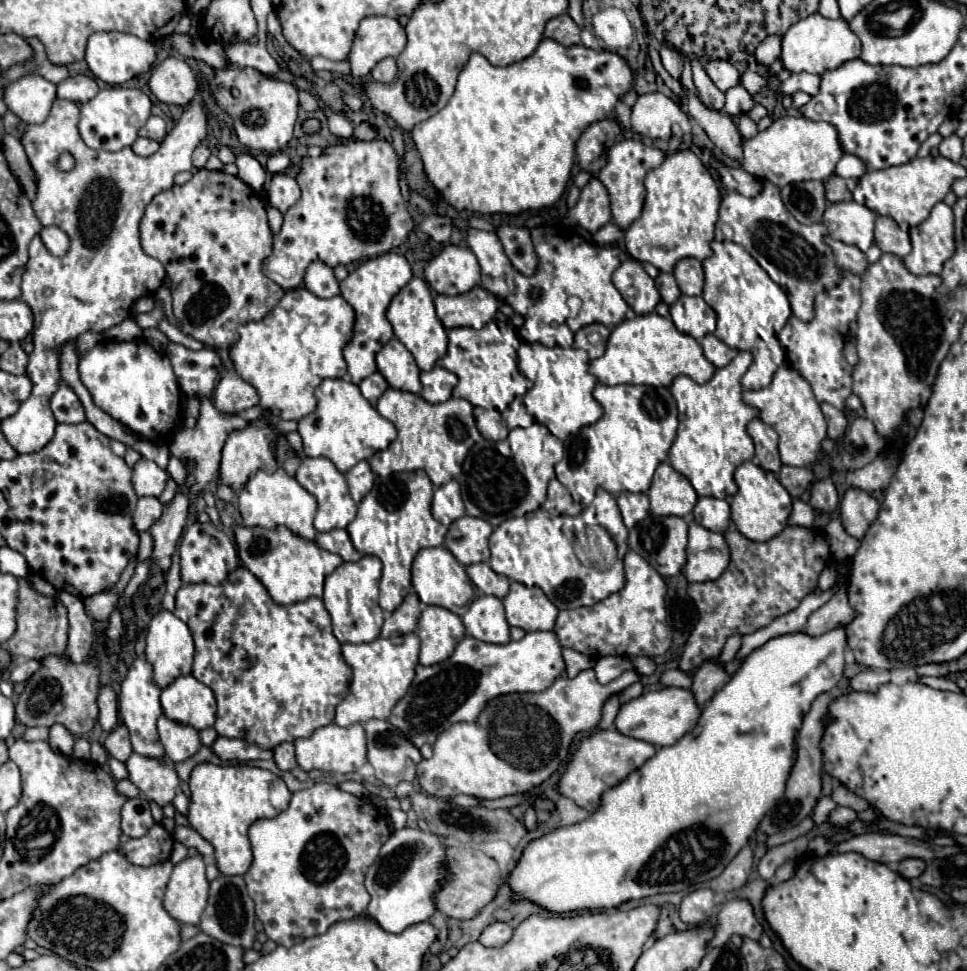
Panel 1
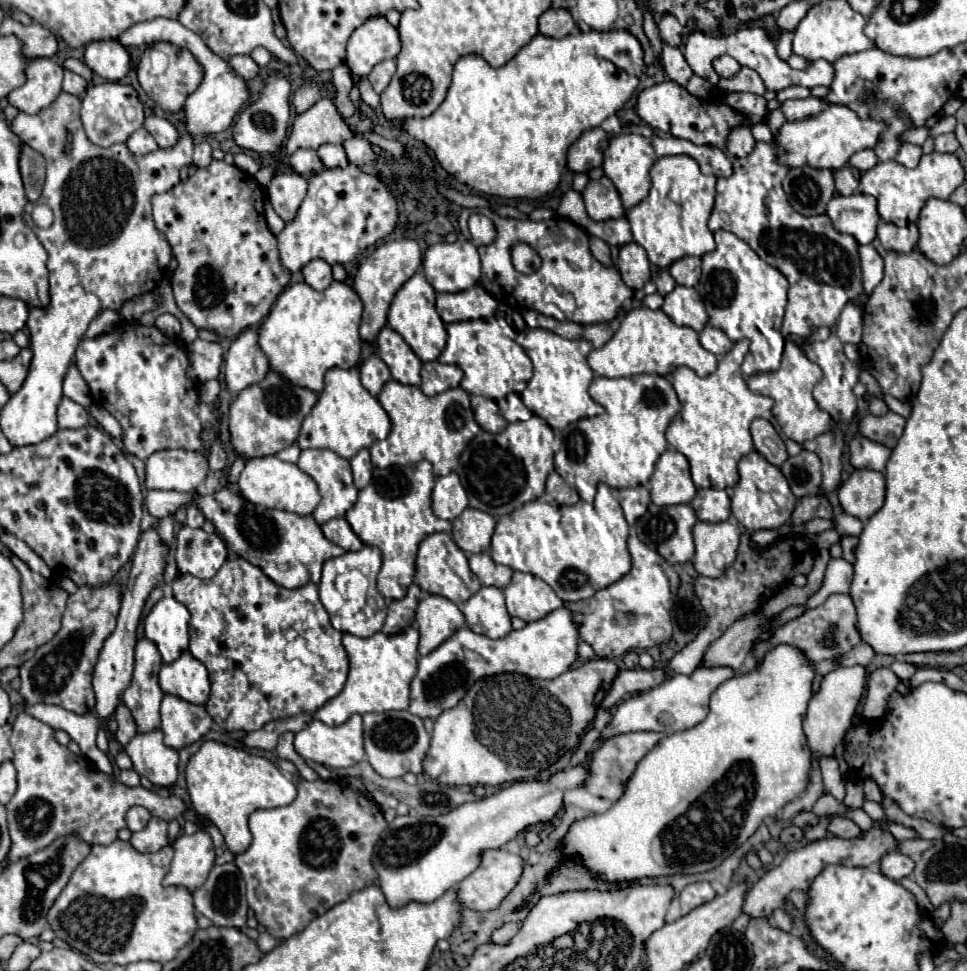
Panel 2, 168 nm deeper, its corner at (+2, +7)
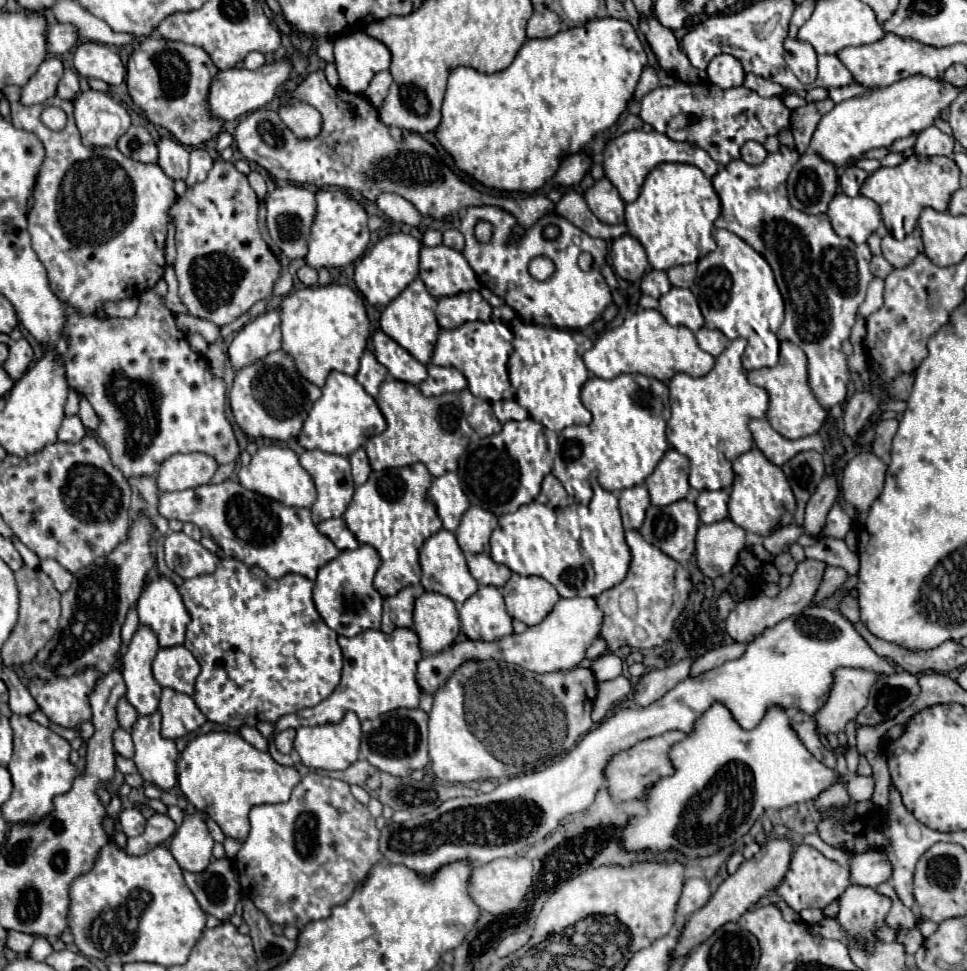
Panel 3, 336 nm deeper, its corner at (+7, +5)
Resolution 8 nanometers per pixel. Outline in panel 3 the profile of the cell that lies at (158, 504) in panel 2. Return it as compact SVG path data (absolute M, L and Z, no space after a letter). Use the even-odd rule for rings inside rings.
M224 481L218 485L208 483L194 489L162 493L160 513L166 519L198 525L216 541L226 557L236 557L246 565L258 565L272 579L280 579L286 573L298 573L314 581L318 569L340 553L336 545L318 531L310 509L282 505L242 487L236 481Z

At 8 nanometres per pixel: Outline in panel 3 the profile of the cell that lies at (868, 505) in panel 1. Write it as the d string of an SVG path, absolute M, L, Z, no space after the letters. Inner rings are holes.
M872 451L858 453L842 473L842 493L850 507L866 513L884 485L886 463Z

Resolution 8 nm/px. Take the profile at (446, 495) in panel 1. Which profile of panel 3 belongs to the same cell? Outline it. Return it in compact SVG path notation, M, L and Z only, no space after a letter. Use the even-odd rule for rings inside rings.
M446 473L442 477L436 477L432 481L428 497L436 505L438 515L444 523L444 529L456 531L462 515L468 509L468 499L462 491L458 475L456 473Z

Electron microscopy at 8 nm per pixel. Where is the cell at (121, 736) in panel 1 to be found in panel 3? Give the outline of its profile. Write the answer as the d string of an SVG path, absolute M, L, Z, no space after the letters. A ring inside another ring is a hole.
M122 697L122 699L118 701L116 713L118 713L118 723L120 723L120 727L126 729L126 731L130 731L132 725L134 725L134 721L138 719L138 713L136 713L136 709L128 703L126 697Z

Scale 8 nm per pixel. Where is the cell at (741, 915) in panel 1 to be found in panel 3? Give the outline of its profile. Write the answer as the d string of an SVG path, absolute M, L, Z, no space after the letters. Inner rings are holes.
M798 845L794 849L792 855L792 863L790 869L782 881L782 885L778 889L774 889L794 911L802 911L806 907L816 907L816 909L824 909L828 907L832 901L836 901L842 891L850 885L850 871L836 865L834 861L826 859L822 853L818 853L814 847L810 845Z

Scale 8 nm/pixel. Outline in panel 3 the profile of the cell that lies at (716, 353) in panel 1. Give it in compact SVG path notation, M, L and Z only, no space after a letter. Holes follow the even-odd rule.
M702 327L700 331L696 331L696 341L698 341L700 349L704 349L706 353L710 353L714 357L718 357L730 343L722 331L708 329L708 327Z

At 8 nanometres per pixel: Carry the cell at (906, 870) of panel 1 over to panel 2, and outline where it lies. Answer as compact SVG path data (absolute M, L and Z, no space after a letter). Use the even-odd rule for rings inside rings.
M899 851L887 853L881 859L881 873L893 881L901 881L903 877L909 877L913 873L913 869L915 869L915 861Z

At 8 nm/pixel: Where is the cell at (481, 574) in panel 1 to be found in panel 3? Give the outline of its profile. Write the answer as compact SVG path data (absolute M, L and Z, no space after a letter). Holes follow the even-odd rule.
M478 553L478 555L466 555L468 559L468 567L470 573L474 575L474 579L482 585L494 585L494 587L502 587L512 571L506 565L498 565L490 559L490 555L486 553Z

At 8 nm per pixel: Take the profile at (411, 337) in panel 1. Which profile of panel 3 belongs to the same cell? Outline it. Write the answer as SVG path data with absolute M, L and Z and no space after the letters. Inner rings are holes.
M416 279L384 307L380 315L380 329L386 335L390 335L398 345L402 345L406 351L410 351L420 363L430 363L430 355L434 351L438 333L440 333L434 311L436 311L436 299L426 291L426 285L422 283L422 279Z

